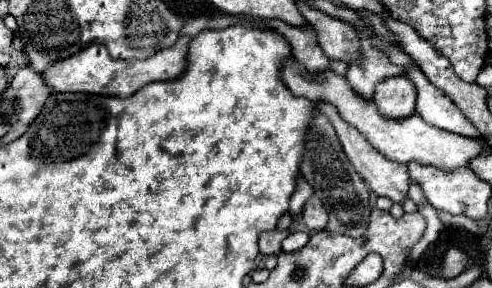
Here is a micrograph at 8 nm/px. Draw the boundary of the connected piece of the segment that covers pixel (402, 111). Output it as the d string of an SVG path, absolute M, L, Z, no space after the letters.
M401 75L383 79L375 87L373 103L377 105L377 111L387 119L407 119L413 115L413 85L409 79L401 79Z

